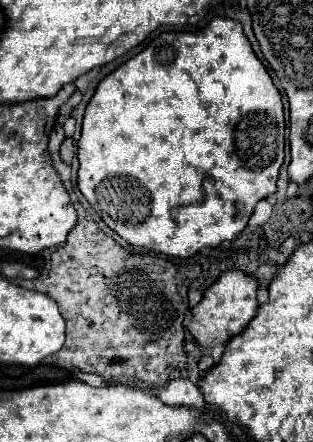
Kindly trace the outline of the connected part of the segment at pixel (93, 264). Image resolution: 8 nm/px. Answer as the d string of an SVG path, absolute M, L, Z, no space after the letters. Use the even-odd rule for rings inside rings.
M57 125L49 139L49 151L63 185L71 195L73 207L77 211L77 225L73 227L73 233L69 233L67 241L53 251L51 271L47 273L47 277L37 279L37 291L55 299L63 319L67 321L67 341L63 349L55 355L55 361L59 367L69 371L81 369L85 373L99 373L111 381L139 379L147 387L163 387L167 385L169 375L177 367L177 363L183 365L187 361L185 331L183 331L185 311L189 309L187 287L201 273L201 265L181 261L179 269L179 263L171 259L127 251L111 237L107 237L89 217L85 207L77 201L77 195L71 185L71 167L65 165L59 157L59 145L63 143L63 139L65 139L63 127Z

